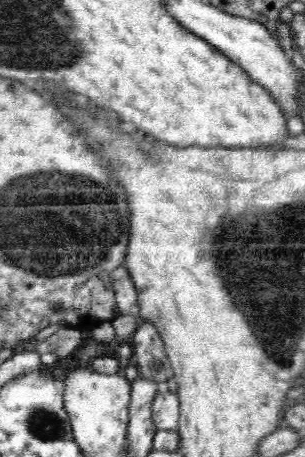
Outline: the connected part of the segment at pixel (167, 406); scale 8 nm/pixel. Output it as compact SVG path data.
M160 385L152 400L152 421L159 430L177 429L180 422L180 402L177 392Z

